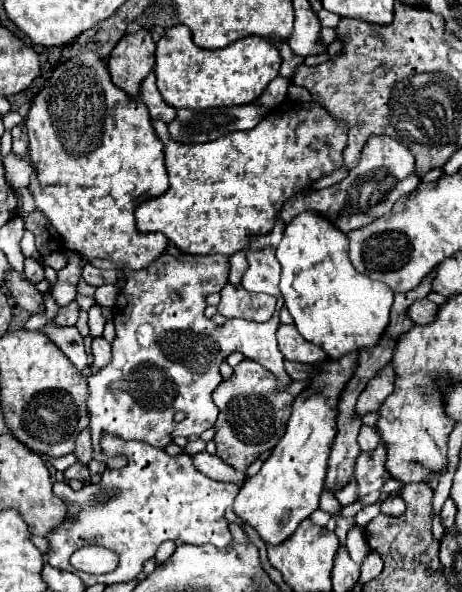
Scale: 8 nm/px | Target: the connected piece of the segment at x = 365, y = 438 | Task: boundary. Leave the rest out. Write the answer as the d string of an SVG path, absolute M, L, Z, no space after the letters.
M367 424L361 426L361 432L359 432L361 450L373 450L379 444L379 440L381 440L381 436L375 426L367 426Z

